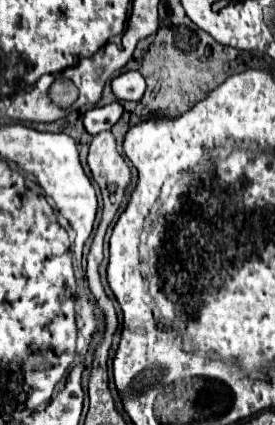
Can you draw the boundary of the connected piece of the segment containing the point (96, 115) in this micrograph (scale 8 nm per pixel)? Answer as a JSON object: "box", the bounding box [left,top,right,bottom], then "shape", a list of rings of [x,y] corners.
{"box":[84,102,124,136],"shape":[[[112,102],[112,104],[102,106],[102,108],[92,108],[84,116],[84,126],[94,136],[98,132],[110,130],[120,120],[122,112],[124,112],[124,108],[120,102]]]}

